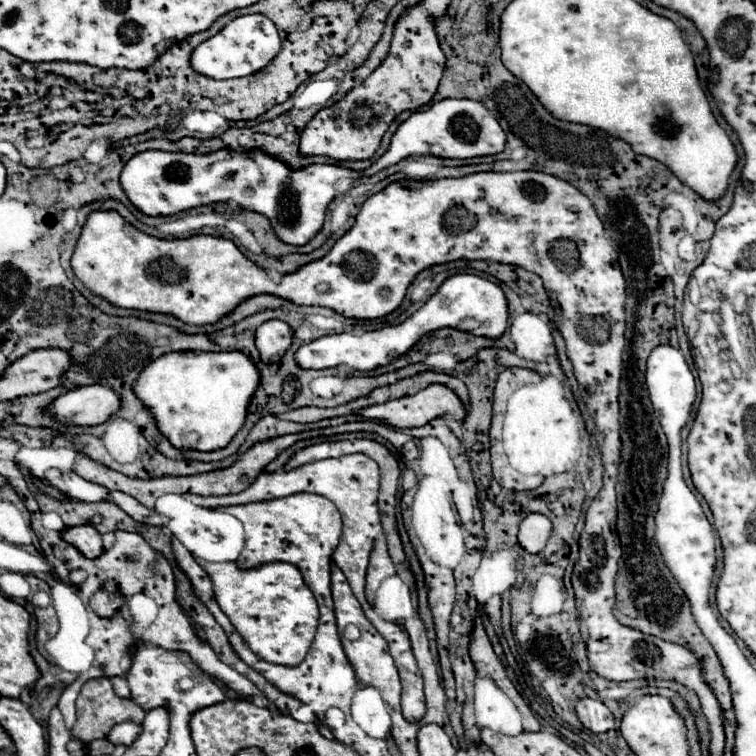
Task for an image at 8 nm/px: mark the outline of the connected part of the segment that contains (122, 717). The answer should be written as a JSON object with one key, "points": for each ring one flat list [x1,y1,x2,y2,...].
{"points":[[99,677,99,679,87,681,77,697,77,721,71,729,71,735,75,739,81,739,83,743,89,743,91,739,103,739,109,733,109,729,117,723,125,723,125,721,141,723,143,717,145,717,145,711,139,705,135,705,131,699,121,699,115,695,111,687,111,679]]}

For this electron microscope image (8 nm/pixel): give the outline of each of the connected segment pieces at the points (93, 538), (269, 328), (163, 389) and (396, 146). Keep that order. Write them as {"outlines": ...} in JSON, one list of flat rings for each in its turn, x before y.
{"outlines":[[[79,525,79,527,69,527,63,533,63,539,77,547,85,557,95,559,103,553,103,543,101,543,101,533,93,525]],[[265,321,255,335,255,347,259,351,261,361,267,363,277,363,279,357,283,357,283,353,289,349,291,345,291,327,283,321]],[[175,351,151,361,135,381,135,395,155,417,157,429,177,449,223,449,243,427,249,401,259,385,251,359,239,351]],[[443,99,433,103,425,111,415,111,407,121,403,121,391,137,391,145,385,155,371,167,373,173,399,163,411,155,435,155,449,159,469,159,481,155,497,155,505,147,505,133,501,125,489,115,489,111,479,101,471,99]]]}

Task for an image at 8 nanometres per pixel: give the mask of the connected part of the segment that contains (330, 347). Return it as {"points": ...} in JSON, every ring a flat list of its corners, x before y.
{"points":[[469,273,451,275,441,283,437,293,403,323,383,327,377,331,367,331,359,337,351,333,341,333,341,335,327,335,315,339,311,343,301,345,295,351,295,361,301,369,329,369,329,367,347,365,357,371,373,371,381,365,389,365,393,359,407,353,423,335,445,327,475,333,479,337,499,339,507,329,507,299,501,287,483,277]]}

